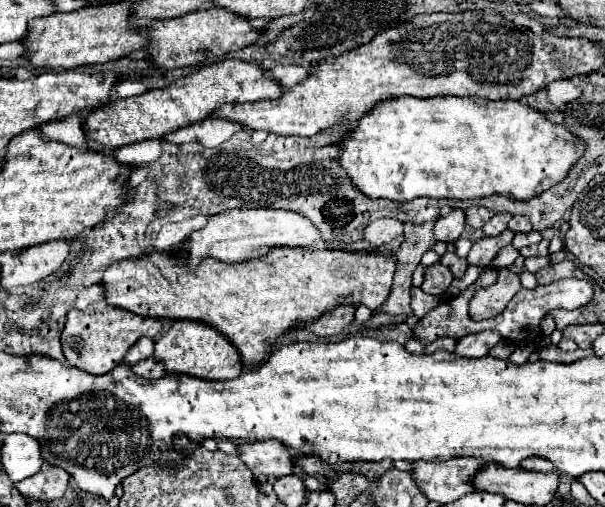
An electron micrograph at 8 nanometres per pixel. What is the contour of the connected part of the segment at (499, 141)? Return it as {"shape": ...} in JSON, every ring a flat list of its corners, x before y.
{"shape":[[436,96,436,98,394,98,392,102,380,102,380,106,374,106,368,114,364,114,364,118,360,118,360,122,338,142,340,154,336,156,338,164,346,170,348,178,352,180,352,184,364,192,368,198,388,198,388,200,396,200,396,202,408,202,420,196,428,196,428,198,458,198,458,200,472,200,472,198,484,198,490,194,504,194,504,196,512,196,516,200,528,200,532,196,536,196,540,190,550,188,554,184,558,184,560,180,564,180,564,176,568,174,568,170,572,168,572,164,582,156,584,152,584,142,576,136,572,136,564,124,552,124,550,120,544,118,544,114,540,114,538,110,518,102,518,100,484,100,484,98,458,98,458,96]]}

